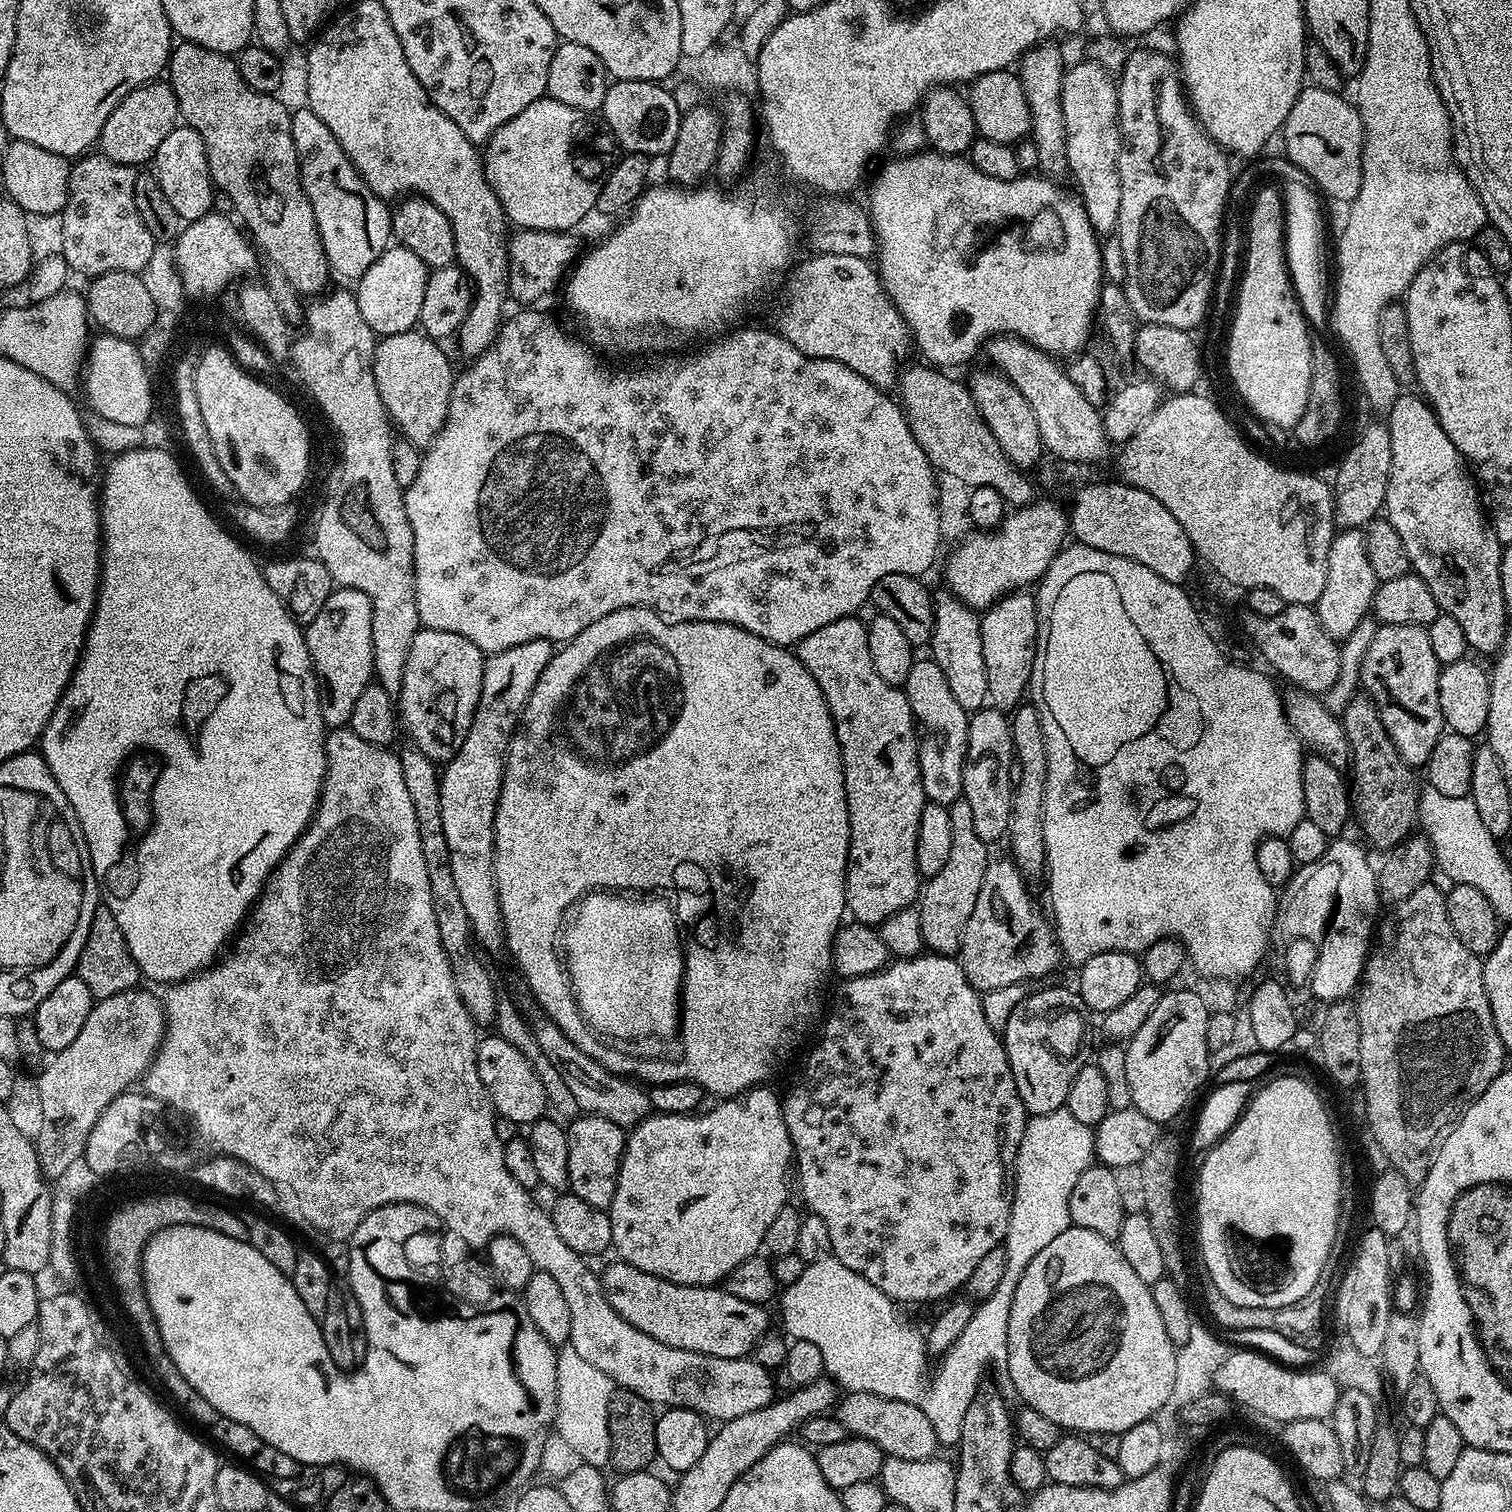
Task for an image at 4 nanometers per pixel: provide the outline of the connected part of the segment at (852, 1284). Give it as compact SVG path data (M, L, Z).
M1062 1107L1046 1115L1031 1115L1024 1127L1019 1153L1016 1156L1015 1198L1012 1200L1010 1226L1002 1247L1006 1250L1006 1274L1002 1274L1002 1282L986 1299L975 1305L966 1330L950 1346L948 1352L939 1357L940 1365L928 1384L928 1359L930 1353L926 1347L926 1336L903 1316L901 1309L878 1286L870 1286L862 1274L854 1274L850 1266L842 1266L835 1256L825 1254L821 1260L805 1263L798 1282L787 1285L779 1293L780 1320L789 1332L792 1340L814 1342L818 1350L822 1350L824 1371L845 1393L869 1392L882 1398L894 1398L902 1402L918 1404L920 1409L930 1418L930 1426L934 1426L934 1434L941 1445L959 1445L962 1430L962 1418L966 1418L966 1406L974 1398L982 1381L984 1371L991 1364L1003 1365L1008 1359L1008 1331L1010 1330L1010 1306L1014 1302L1014 1292L1018 1288L1026 1266L1043 1247L1048 1246L1058 1236L1071 1227L1069 1218L1069 1202L1071 1191L1078 1182L1083 1170L1095 1161L1095 1133L1091 1125L1078 1121L1078 1118Z

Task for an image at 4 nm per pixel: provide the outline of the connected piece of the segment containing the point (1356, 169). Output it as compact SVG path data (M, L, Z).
M1305 86L1301 88L1290 114L1286 118L1282 129L1284 136L1283 155L1293 160L1302 170L1306 170L1309 181L1323 195L1328 195L1332 200L1351 202L1362 186L1362 158L1364 157L1364 123L1360 117L1355 103L1343 100L1340 92L1331 92L1321 88Z

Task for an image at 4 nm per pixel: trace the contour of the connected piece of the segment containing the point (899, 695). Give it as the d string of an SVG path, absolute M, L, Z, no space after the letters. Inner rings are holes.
M855 615L843 616L822 626L822 630L814 630L814 634L802 638L795 645L794 651L806 670L810 670L814 682L818 682L840 743L850 818L848 877L844 887L846 912L857 924L878 926L890 918L890 914L913 907L922 891L922 877L916 865L916 847L918 822L926 801L920 773L918 724L903 687L885 682L878 675L878 670L874 670L874 662L870 658L868 625L856 620Z

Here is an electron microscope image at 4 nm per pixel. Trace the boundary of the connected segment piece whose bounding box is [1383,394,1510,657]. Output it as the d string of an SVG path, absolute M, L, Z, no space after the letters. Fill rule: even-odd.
M1402 394L1386 413L1386 423L1390 430L1390 478L1386 486L1383 511L1388 523L1394 526L1394 530L1398 530L1398 538L1402 538L1411 571L1422 577L1426 586L1430 586L1430 594L1434 594L1441 613L1462 625L1466 642L1473 653L1481 652L1491 657L1500 651L1504 635L1510 630L1510 618L1502 602L1502 545L1492 528L1482 503L1481 489L1469 465L1454 442L1450 442L1446 430L1442 430L1432 405L1423 395L1415 395Z

